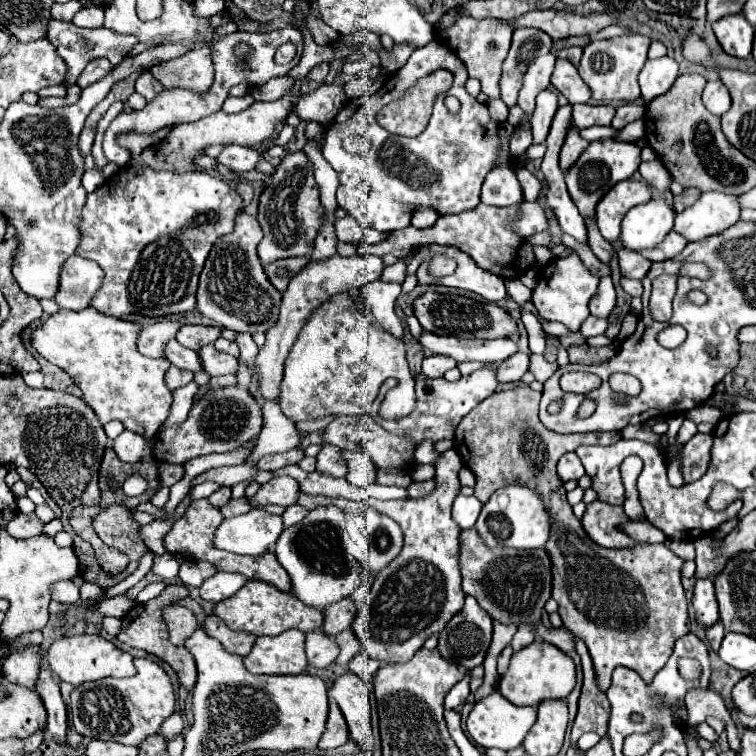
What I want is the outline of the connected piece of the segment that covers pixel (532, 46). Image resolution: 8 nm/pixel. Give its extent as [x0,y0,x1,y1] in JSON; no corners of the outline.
[499,29,553,109]

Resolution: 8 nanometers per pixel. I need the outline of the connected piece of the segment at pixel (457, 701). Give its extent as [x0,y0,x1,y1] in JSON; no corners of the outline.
[445,670,470,709]

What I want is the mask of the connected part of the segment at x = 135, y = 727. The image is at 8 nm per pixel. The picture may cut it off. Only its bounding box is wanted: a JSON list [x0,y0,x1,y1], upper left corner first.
[71,659,175,747]

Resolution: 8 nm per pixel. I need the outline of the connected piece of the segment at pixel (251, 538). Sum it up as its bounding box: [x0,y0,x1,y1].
[215,509,283,555]

